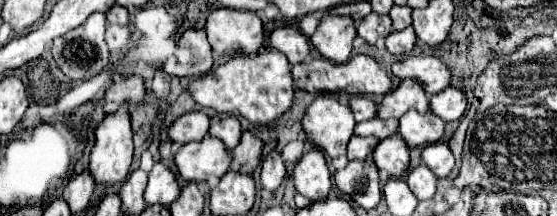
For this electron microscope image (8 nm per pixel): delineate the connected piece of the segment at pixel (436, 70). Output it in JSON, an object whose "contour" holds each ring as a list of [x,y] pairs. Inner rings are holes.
{"contour":[[[407,56],[403,62],[395,62],[391,70],[401,80],[413,78],[421,82],[429,98],[443,92],[451,84],[449,66],[437,56]]]}

